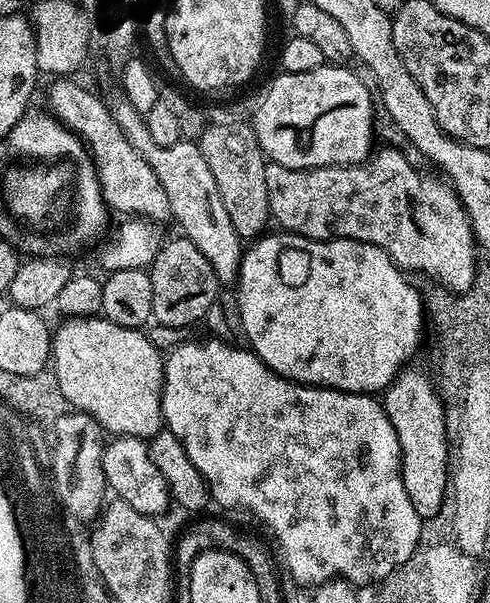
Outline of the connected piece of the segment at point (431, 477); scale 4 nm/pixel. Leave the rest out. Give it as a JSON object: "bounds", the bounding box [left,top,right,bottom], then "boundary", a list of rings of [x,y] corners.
{"bounds":[381,366,449,522],"boundary":[[[411,366],[385,389],[381,403],[401,442],[403,485],[405,494],[409,494],[411,512],[428,522],[441,510],[446,496],[449,467],[444,397],[434,379],[431,381]]]}

